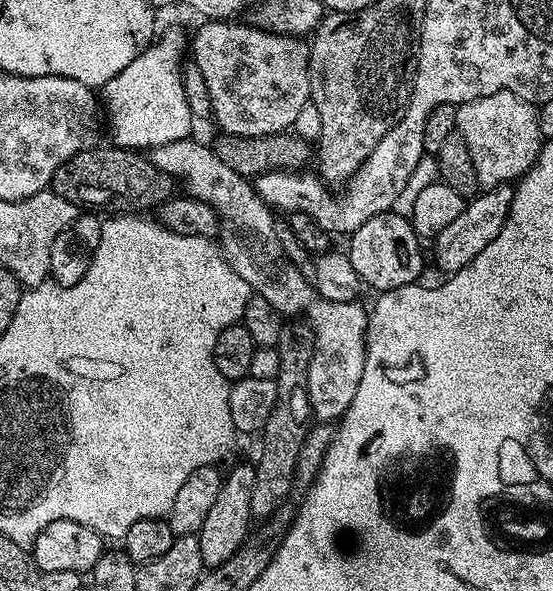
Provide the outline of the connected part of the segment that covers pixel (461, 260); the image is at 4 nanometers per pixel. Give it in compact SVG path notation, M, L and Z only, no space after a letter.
M495 185L479 192L473 199L467 200L464 211L455 213L448 224L437 231L438 238L434 241L434 261L446 272L446 275L458 275L461 269L466 269L474 260L481 258L486 252L488 243L500 235L500 227L510 214L514 185Z

